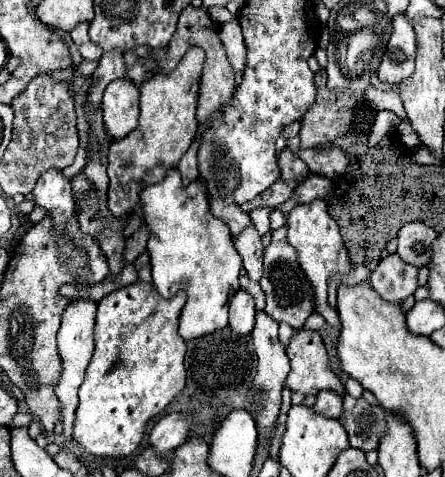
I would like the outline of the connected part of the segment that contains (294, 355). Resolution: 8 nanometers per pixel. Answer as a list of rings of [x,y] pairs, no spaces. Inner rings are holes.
[[[297,330],[289,342],[291,372],[285,384],[291,392],[315,396],[321,390],[333,390],[343,394],[345,386],[329,366],[329,356],[321,336],[313,330]]]

